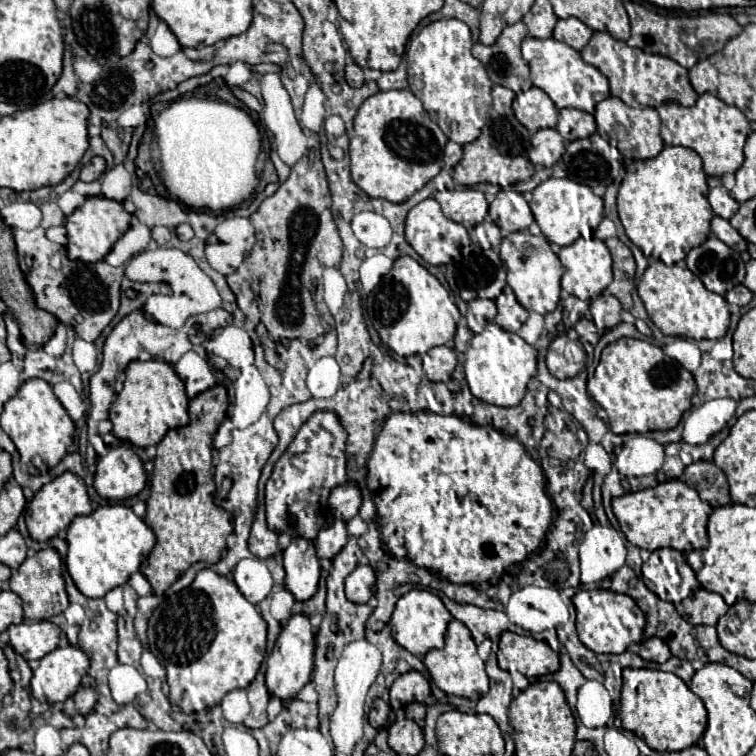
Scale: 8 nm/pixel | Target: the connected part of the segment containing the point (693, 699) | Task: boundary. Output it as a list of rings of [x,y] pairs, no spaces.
[[[623,670],[623,690],[619,718],[625,730],[643,738],[649,748],[657,752],[685,750],[703,736],[707,726],[707,710],[697,694],[693,694],[687,684],[663,670]]]

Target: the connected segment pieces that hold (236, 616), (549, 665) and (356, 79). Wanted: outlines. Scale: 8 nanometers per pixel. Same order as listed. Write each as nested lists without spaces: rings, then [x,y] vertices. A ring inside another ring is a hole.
[[[209,568],[199,570],[193,584],[177,594],[169,594],[155,608],[149,618],[149,650],[167,670],[167,684],[171,688],[169,700],[185,714],[201,712],[223,700],[223,696],[237,688],[247,688],[255,678],[261,660],[265,658],[267,624],[255,604],[251,604],[237,588],[237,584]]]
[[[505,632],[500,637],[496,656],[501,669],[508,672],[517,670],[527,678],[547,676],[559,670],[559,656],[549,648],[547,642],[531,636]]]
[[[347,64],[347,68],[345,68],[345,78],[347,78],[347,82],[349,82],[349,86],[353,86],[353,88],[361,88],[363,86],[363,70],[357,66],[357,64]]]

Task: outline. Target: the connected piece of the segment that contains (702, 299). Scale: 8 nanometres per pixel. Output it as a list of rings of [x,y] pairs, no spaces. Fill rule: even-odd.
[[[651,264],[637,286],[637,292],[647,308],[649,318],[665,336],[683,336],[693,340],[721,340],[729,328],[727,300],[703,286],[703,282],[683,264]]]

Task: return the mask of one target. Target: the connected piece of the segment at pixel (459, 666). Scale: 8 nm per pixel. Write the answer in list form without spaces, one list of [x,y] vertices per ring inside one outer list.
[[[453,620],[447,626],[445,646],[441,650],[429,650],[423,658],[423,664],[429,670],[437,688],[443,690],[445,694],[453,694],[453,696],[461,696],[461,698],[469,698],[469,700],[477,702],[489,690],[489,678],[485,672],[485,662],[477,654],[477,644],[473,642],[469,628],[459,620]]]

